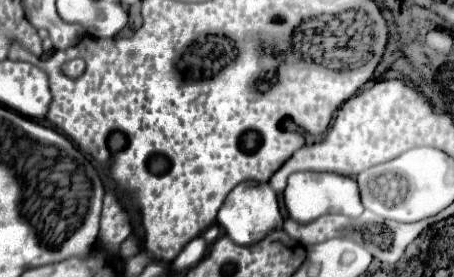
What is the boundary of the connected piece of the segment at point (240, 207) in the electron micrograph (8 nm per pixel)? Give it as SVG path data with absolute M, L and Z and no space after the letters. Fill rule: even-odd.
M243 182L239 186L235 186L229 196L225 198L219 214L217 214L217 222L221 224L221 228L227 232L227 236L241 244L257 244L261 242L269 232L277 230L283 226L283 218L277 206L277 196L271 190L269 184L259 184L259 182Z

